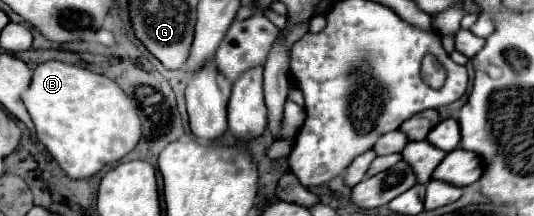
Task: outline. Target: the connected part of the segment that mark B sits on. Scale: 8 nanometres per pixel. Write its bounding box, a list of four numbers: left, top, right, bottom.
[22,60,142,178]

